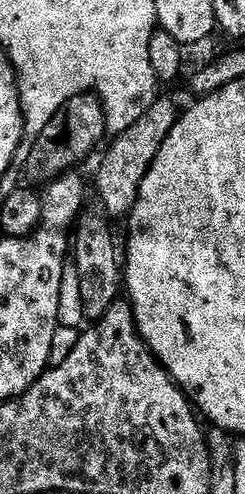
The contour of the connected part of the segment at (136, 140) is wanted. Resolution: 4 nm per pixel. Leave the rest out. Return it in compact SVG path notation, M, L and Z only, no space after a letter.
M160 95L155 98L153 107L133 123L124 133L118 134L111 145L111 150L103 157L103 166L99 169L99 197L103 200L102 208L106 210L112 218L126 218L131 210L135 208L141 183L153 163L157 159L157 151L165 143L169 131L179 122L181 108L171 97Z

